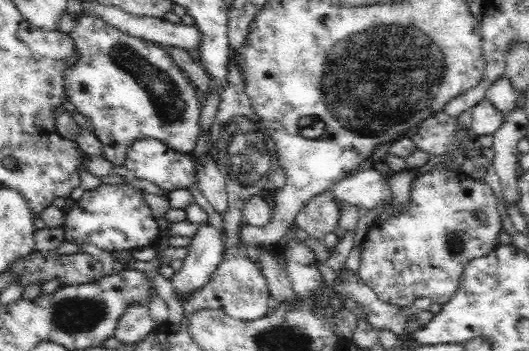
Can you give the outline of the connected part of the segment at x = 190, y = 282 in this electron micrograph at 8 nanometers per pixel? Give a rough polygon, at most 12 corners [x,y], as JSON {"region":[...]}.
{"region":[[199,226],[171,278],[183,306],[212,280],[225,255],[221,235]]}

